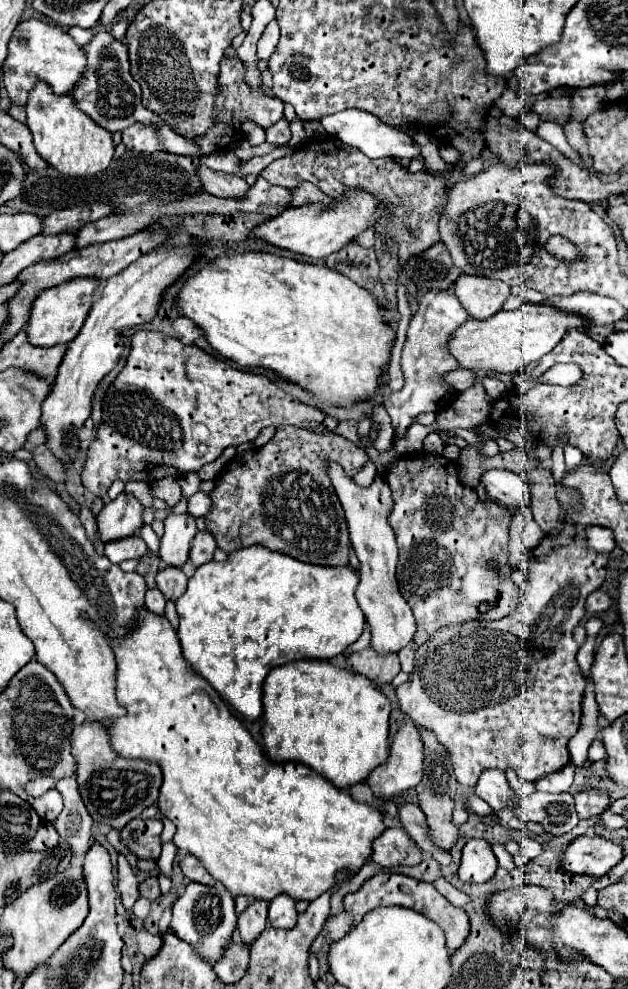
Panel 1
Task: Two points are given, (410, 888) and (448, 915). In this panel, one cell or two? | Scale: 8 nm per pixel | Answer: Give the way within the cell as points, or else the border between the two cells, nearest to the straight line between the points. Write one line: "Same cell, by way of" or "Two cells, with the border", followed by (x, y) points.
Same cell, by way of (428, 900)

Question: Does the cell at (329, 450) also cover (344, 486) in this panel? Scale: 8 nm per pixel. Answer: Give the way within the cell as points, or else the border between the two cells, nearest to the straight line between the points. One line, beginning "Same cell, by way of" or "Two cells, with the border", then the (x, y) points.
Two cells, with the border (351, 541), (341, 501), (327, 474), (327, 464), (330, 461), (335, 461), (340, 464), (340, 467), (344, 468), (348, 475), (353, 477)

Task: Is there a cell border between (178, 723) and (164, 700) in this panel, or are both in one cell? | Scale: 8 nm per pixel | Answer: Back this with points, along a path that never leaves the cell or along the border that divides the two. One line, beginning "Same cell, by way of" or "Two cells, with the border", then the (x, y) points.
Same cell, by way of (170, 713)

